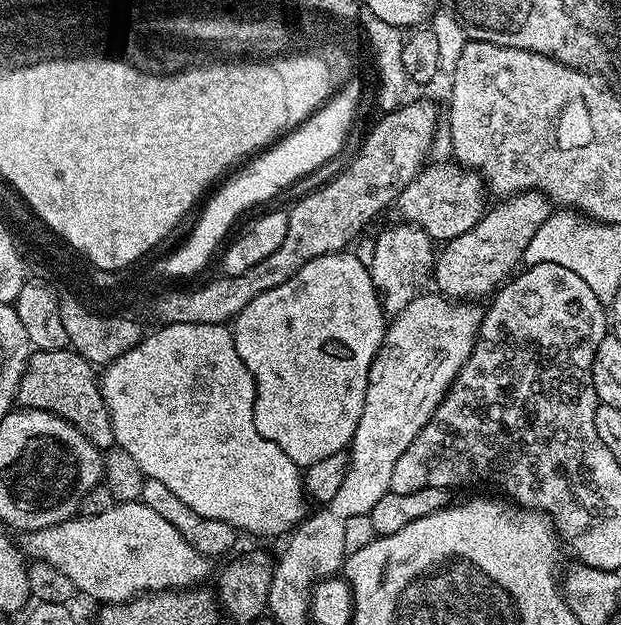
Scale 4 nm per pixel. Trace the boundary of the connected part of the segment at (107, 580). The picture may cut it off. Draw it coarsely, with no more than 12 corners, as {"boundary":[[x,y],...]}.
{"boundary":[[141,499],[31,529],[24,553],[118,605],[211,558]]}

